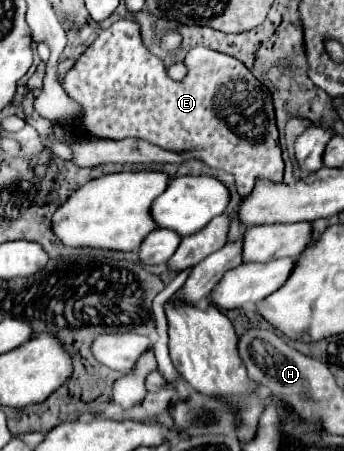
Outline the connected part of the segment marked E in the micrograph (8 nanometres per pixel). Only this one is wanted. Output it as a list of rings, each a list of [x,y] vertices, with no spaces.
[[[132,16],[120,18],[84,50],[84,54],[62,78],[64,92],[78,106],[82,106],[82,114],[72,122],[52,122],[52,134],[48,138],[58,142],[68,142],[70,136],[104,140],[122,140],[130,136],[144,138],[162,146],[164,150],[190,154],[194,160],[204,162],[212,170],[232,174],[240,196],[246,196],[252,190],[258,176],[272,182],[282,182],[284,160],[270,90],[266,90],[264,84],[258,82],[244,64],[240,64],[240,60],[202,46],[196,46],[186,54],[186,66],[188,74],[182,82],[170,80],[164,72],[162,60],[142,44],[140,24]]]

